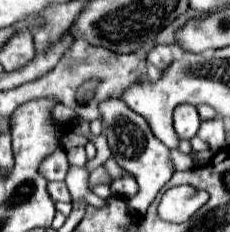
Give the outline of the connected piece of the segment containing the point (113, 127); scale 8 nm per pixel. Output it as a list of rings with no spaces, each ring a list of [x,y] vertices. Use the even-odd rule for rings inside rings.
[[[108,98],[104,102],[98,104],[100,112],[102,112],[102,122],[106,122],[106,138],[108,138],[108,146],[114,154],[114,160],[128,172],[134,174],[140,190],[134,198],[128,200],[128,208],[130,212],[144,216],[148,206],[152,204],[152,200],[156,198],[158,190],[172,178],[174,170],[168,162],[168,146],[164,146],[150,130],[148,122],[136,114],[134,110],[130,110],[120,98]]]

